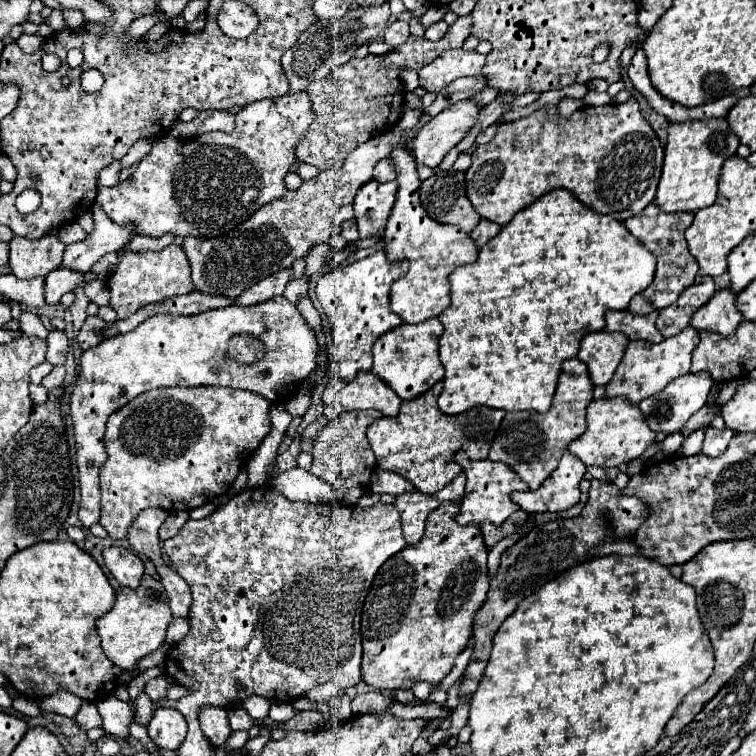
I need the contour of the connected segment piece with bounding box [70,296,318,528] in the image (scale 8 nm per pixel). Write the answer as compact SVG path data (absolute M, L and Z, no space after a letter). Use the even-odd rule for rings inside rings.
M278 296L274 300L266 300L262 304L254 306L230 306L230 308L218 308L208 310L194 316L152 316L150 320L142 322L138 328L126 334L112 336L104 340L102 344L86 350L80 356L82 370L78 374L78 382L74 386L72 398L70 398L70 416L74 420L74 436L76 436L76 448L78 448L78 470L80 470L80 520L86 528L98 522L100 518L100 468L106 462L104 452L104 432L106 432L106 420L112 412L120 410L124 404L128 404L132 398L136 398L142 392L154 390L154 388L168 388L168 386L226 386L236 390L248 390L254 392L270 402L284 400L286 394L290 396L292 390L300 386L300 382L316 368L316 352L318 342L314 332L308 328L306 320L300 316L298 308L290 304L284 296ZM248 334L262 340L264 356L258 358L252 364L242 364L228 356L228 342L232 336Z

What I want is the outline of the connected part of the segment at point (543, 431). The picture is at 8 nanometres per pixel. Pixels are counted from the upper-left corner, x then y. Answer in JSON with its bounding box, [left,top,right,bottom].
[490,358,594,490]

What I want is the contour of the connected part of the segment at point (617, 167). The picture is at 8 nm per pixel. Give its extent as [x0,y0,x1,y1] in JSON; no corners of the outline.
[466,98,664,226]

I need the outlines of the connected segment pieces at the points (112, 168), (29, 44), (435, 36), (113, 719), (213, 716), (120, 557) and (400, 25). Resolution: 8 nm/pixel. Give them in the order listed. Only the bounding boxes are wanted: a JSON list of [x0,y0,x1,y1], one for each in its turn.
[[98,162,120,186],[16,34,44,54],[426,20,448,42],[98,694,132,740],[198,708,232,748],[104,546,144,588],[384,20,410,46]]

